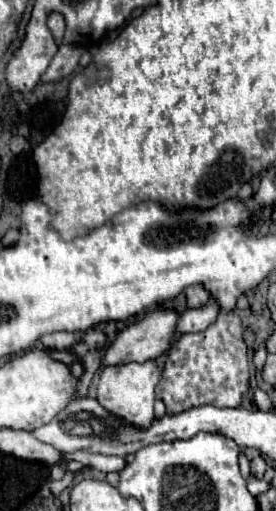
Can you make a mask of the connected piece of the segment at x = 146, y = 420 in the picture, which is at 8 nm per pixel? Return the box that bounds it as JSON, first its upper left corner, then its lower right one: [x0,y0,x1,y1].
[97,360,161,430]

